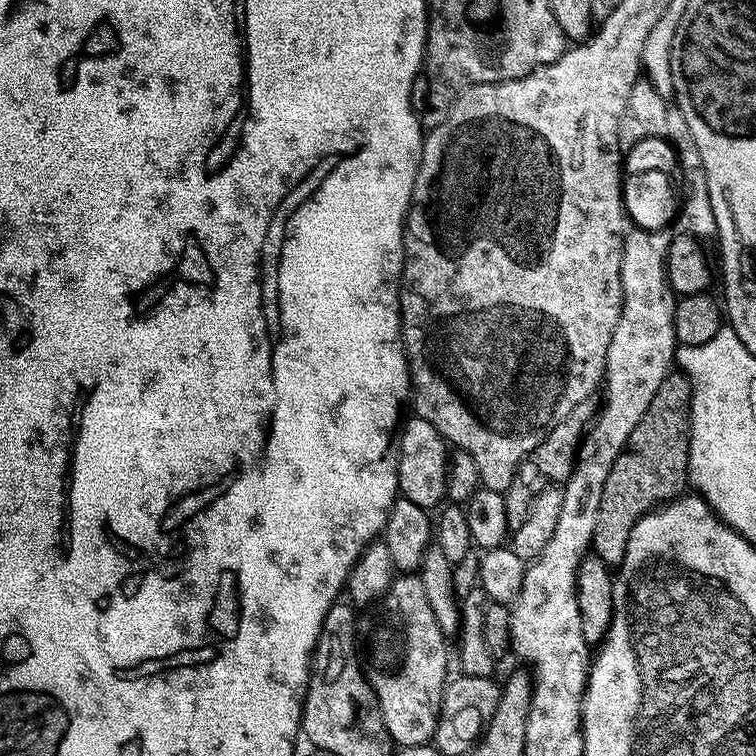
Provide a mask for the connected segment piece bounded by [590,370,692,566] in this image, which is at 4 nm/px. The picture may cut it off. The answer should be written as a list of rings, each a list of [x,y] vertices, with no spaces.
[[[669,371],[662,386],[658,386],[650,406],[646,406],[646,414],[642,414],[642,418],[634,426],[626,446],[616,455],[616,460],[610,466],[610,474],[606,474],[606,486],[602,486],[602,502],[598,506],[598,522],[594,526],[590,548],[608,566],[619,565],[620,559],[624,557],[626,542],[630,538],[630,530],[634,530],[636,523],[647,512],[659,508],[669,500],[677,499],[685,491],[686,485],[689,483],[688,433],[691,418],[692,387],[690,382],[683,372]]]

